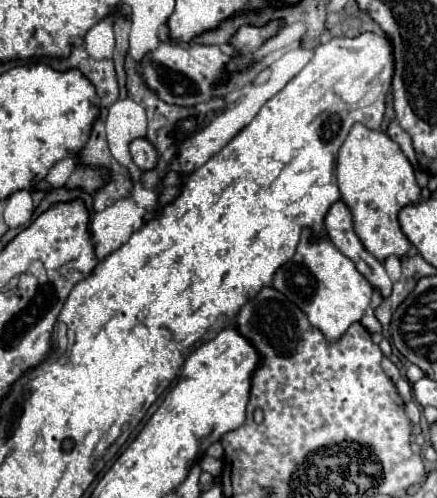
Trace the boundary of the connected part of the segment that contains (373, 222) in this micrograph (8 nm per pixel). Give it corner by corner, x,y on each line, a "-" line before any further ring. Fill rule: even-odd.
356,123
340,147
336,175
342,201
352,211
354,231
362,245
380,261
390,255
404,257
410,249
410,241
400,231
398,211
420,201
420,187
416,183
414,169
400,145
384,131
374,131
362,123

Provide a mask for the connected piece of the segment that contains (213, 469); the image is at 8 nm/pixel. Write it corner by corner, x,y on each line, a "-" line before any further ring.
204,455
204,457
200,459
200,467
202,467
202,471
212,473
212,477
218,477
218,475
220,475
220,471
222,471
222,461
220,461
220,459
214,459
214,457

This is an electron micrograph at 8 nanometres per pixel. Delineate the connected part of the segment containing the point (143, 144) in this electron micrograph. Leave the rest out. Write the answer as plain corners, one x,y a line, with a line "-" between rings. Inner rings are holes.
136,139
130,143
130,155
132,161
138,165
138,169
154,169
158,163
158,153
152,147
152,143
148,143
148,139

